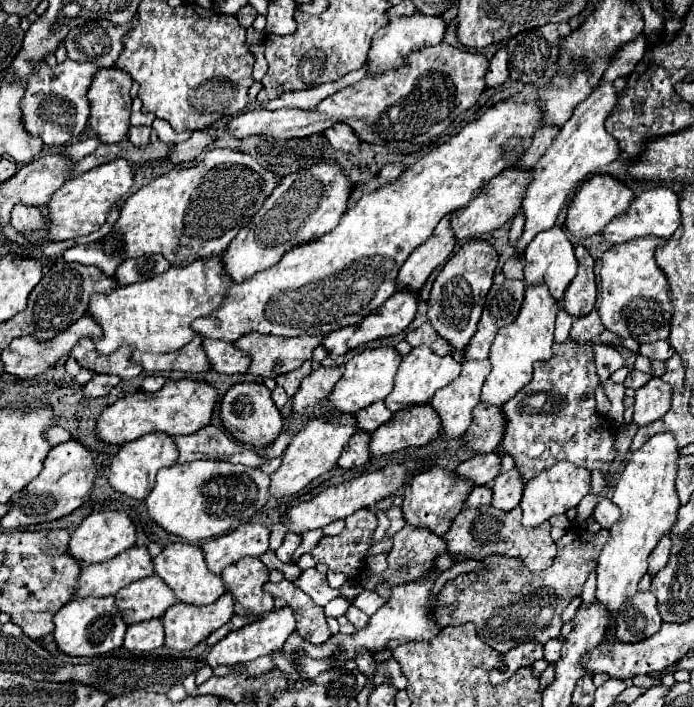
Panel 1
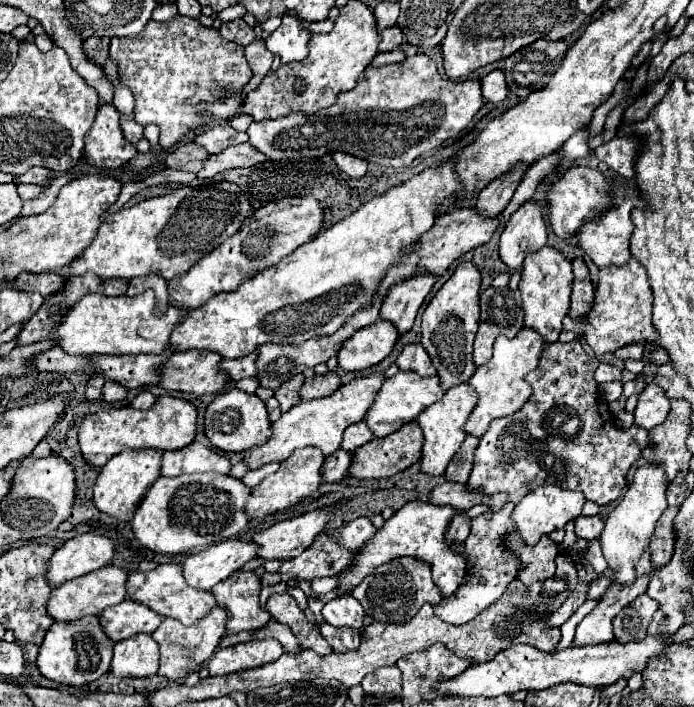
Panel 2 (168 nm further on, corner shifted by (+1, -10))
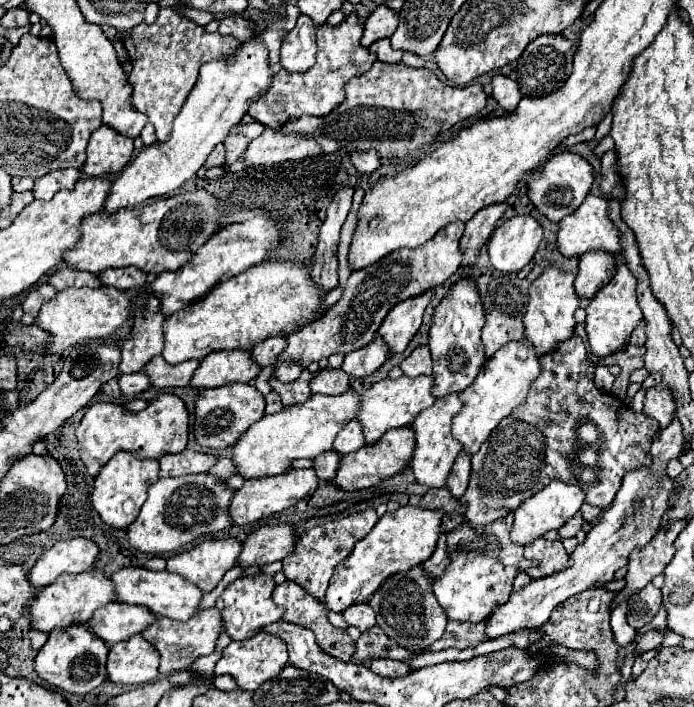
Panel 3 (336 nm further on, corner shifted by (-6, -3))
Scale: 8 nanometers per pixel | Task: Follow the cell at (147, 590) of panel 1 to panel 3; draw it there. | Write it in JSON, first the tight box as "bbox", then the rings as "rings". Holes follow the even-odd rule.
{"bbox":[89,601,153,647],"rings":[[[111,601],[93,613],[89,619],[89,629],[111,647],[119,641],[127,641],[131,635],[141,633],[153,621],[153,613],[141,609],[141,605],[121,605]]]}

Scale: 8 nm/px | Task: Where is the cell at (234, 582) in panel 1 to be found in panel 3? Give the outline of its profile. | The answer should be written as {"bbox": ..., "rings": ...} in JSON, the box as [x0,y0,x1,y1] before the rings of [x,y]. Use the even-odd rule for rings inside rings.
{"bbox":[217,573,283,641],"rings":[[[257,573],[253,577],[243,577],[233,581],[223,595],[217,599],[217,609],[225,621],[225,629],[233,641],[245,641],[257,635],[265,625],[277,623],[283,617],[283,609],[273,603],[271,593],[275,589],[275,581],[267,573]]]}

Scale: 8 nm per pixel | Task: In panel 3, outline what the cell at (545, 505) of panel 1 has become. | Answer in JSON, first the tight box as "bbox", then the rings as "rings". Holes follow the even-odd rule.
{"bbox":[511,479,583,545],"rings":[[[559,479],[551,481],[545,489],[541,489],[539,493],[535,493],[531,499],[527,499],[517,511],[515,511],[515,523],[513,523],[513,531],[511,531],[511,539],[517,545],[529,545],[533,543],[537,537],[545,535],[551,529],[559,529],[561,525],[565,525],[583,505],[583,491],[577,485],[569,485],[563,483]]]}

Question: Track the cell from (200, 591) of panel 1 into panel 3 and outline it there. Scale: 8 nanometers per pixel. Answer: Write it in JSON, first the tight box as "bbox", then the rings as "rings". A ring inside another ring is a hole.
{"bbox":[109,567,203,621],"rings":[[[143,567],[119,569],[109,575],[115,585],[115,601],[129,605],[143,605],[157,617],[167,617],[173,621],[187,621],[195,611],[203,597],[203,593],[189,581],[185,581],[177,573],[169,571],[149,571]]]}

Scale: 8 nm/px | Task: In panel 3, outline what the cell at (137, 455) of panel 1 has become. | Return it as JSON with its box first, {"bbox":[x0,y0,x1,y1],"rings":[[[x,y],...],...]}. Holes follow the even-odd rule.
{"bbox":[93,453,159,529],"rings":[[[117,453],[117,457],[109,459],[109,463],[101,469],[93,483],[93,509],[99,513],[101,521],[109,527],[125,529],[141,511],[141,505],[147,499],[147,489],[159,479],[159,461],[141,461],[129,457],[129,453]]]}

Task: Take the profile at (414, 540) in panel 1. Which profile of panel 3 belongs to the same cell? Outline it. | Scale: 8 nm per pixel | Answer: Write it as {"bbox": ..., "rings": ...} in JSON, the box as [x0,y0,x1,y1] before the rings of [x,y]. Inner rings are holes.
{"bbox":[369,565,447,651],"rings":[[[417,565],[405,573],[389,577],[389,581],[385,581],[385,585],[381,585],[381,589],[369,601],[371,609],[377,613],[377,625],[385,631],[387,637],[395,637],[393,641],[407,651],[429,649],[431,643],[441,639],[445,631],[447,617],[441,605],[437,605],[431,585],[433,581],[425,577],[423,565]]]}

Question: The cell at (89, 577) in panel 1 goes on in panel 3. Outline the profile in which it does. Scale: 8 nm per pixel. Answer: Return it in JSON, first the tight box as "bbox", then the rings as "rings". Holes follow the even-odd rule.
{"bbox":[29,569,113,633],"rings":[[[89,569],[79,575],[59,577],[55,583],[41,589],[29,605],[29,627],[41,633],[51,633],[55,627],[65,629],[77,623],[87,623],[95,609],[113,601],[113,583],[103,571]]]}

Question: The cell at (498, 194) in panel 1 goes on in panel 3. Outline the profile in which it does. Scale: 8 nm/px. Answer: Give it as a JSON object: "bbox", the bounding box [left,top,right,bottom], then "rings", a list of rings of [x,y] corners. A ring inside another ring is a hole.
{"bbox":[275,221,465,383],"rings":[[[457,221],[453,225],[447,225],[447,229],[441,229],[441,233],[437,233],[437,237],[433,237],[433,241],[427,241],[421,249],[399,249],[367,269],[353,271],[347,279],[341,299],[329,311],[325,311],[321,319],[315,319],[311,325],[305,325],[287,337],[289,345],[285,353],[281,353],[281,357],[277,359],[279,367],[275,369],[275,377],[281,383],[291,383],[299,377],[299,373],[305,367],[309,367],[309,363],[329,357],[333,353],[345,355],[371,343],[385,315],[397,303],[417,297],[445,283],[459,269],[461,263],[459,239],[463,227],[465,225]]]}

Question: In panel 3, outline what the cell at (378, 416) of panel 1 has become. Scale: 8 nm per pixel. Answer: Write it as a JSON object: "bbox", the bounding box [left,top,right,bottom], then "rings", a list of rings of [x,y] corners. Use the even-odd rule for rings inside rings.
{"bbox":[333,419,365,455],"rings":[[[357,419],[349,421],[343,431],[339,431],[339,435],[333,441],[333,451],[339,455],[347,455],[359,447],[363,447],[365,441],[361,437],[361,425],[357,425]]]}

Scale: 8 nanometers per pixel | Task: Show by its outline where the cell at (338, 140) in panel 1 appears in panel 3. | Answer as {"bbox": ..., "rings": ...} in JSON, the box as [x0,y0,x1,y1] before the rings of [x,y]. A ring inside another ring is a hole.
{"bbox":[351,149,381,173],"rings":[[[373,149],[369,151],[355,151],[351,153],[351,163],[357,167],[359,173],[373,173],[381,163],[379,163],[379,155],[373,153]]]}

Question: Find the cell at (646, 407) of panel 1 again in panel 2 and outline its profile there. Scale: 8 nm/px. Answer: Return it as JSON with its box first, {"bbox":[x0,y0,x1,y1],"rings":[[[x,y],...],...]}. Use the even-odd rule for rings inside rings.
{"bbox":[634,384,670,430],"rings":[[[648,384],[638,398],[638,406],[634,410],[634,424],[652,430],[654,426],[666,420],[668,412],[670,412],[670,402],[664,396],[664,390],[660,386]]]}

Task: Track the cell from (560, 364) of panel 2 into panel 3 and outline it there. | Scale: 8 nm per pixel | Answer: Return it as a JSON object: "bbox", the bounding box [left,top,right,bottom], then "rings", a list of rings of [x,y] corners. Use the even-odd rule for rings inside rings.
{"bbox":[459,335,659,527],"rings":[[[573,335],[569,341],[561,343],[557,351],[547,353],[539,359],[541,375],[531,383],[529,397],[517,409],[511,411],[489,435],[489,439],[481,445],[479,453],[471,457],[471,477],[465,495],[459,499],[467,505],[463,513],[465,521],[471,527],[487,525],[507,513],[515,511],[521,501],[535,495],[541,487],[549,485],[551,479],[561,479],[565,483],[577,485],[585,489],[585,503],[597,507],[609,507],[625,473],[651,465],[651,443],[659,433],[657,421],[643,413],[632,412],[624,403],[611,393],[603,393],[595,387],[593,375],[595,365],[589,361],[583,341]]]}

